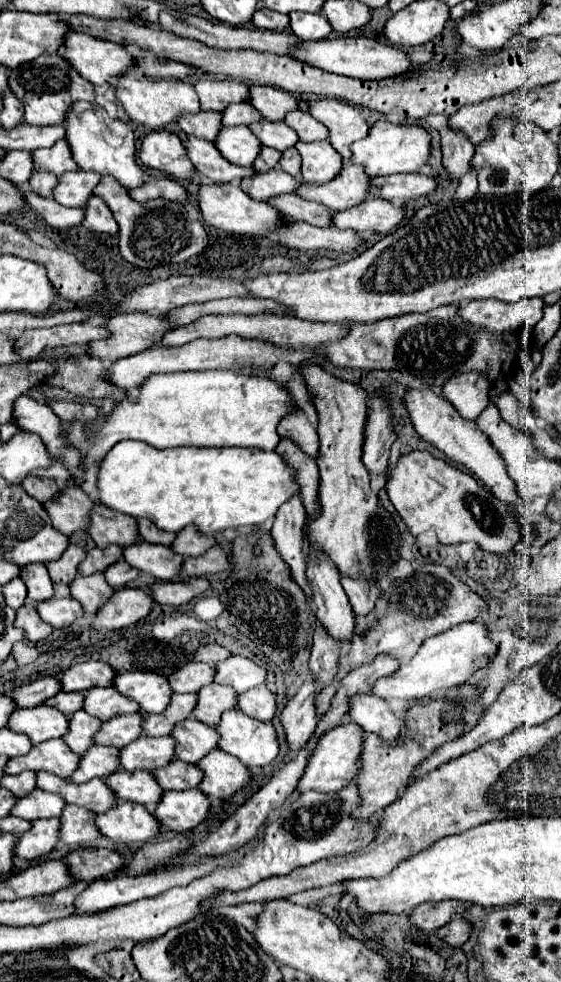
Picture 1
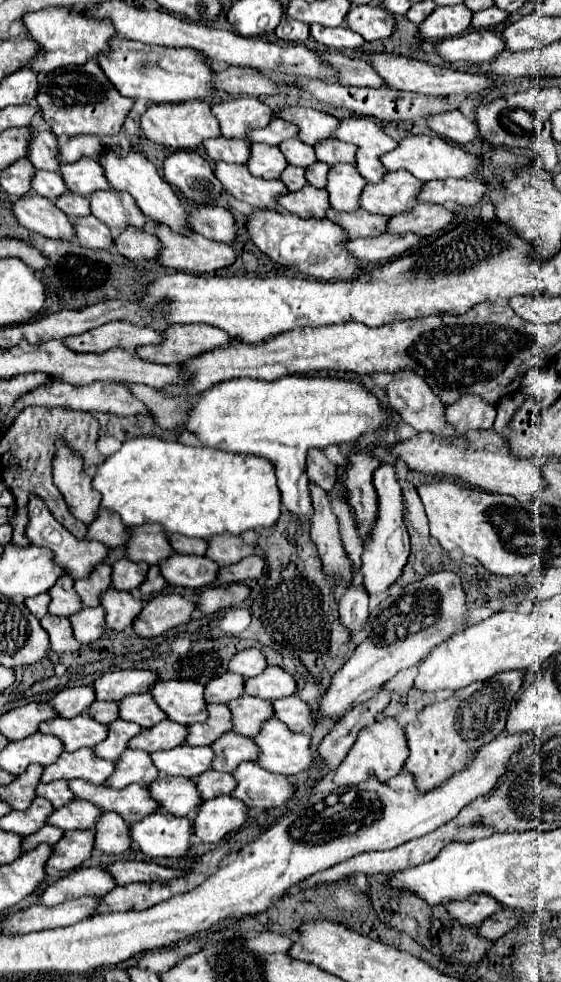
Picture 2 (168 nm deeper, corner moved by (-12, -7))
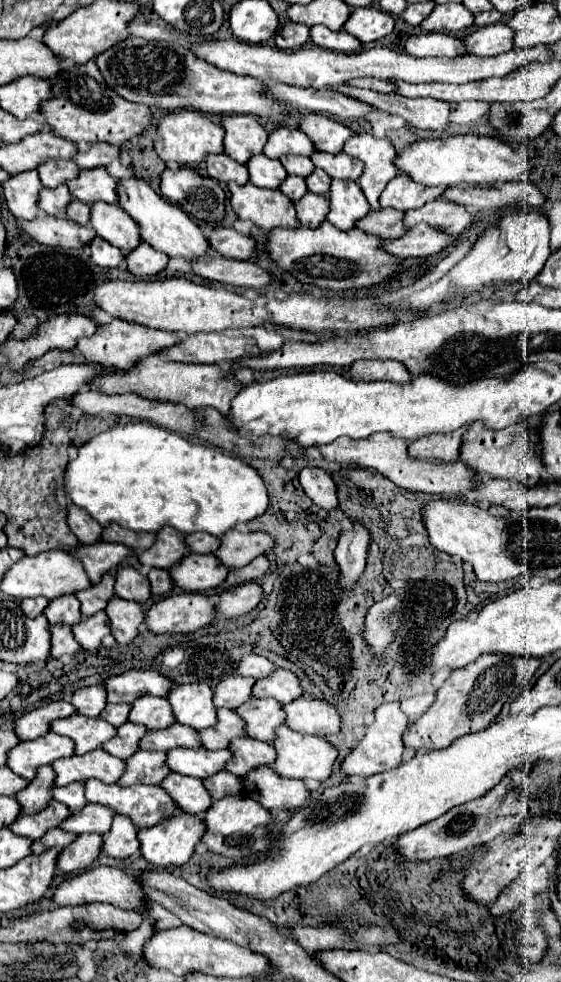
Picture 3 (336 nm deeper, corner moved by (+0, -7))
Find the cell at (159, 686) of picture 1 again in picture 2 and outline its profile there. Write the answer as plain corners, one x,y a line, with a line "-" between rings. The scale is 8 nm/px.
160,680
152,692
158,706
168,714
170,720
184,726
204,722
208,718
204,686
192,680

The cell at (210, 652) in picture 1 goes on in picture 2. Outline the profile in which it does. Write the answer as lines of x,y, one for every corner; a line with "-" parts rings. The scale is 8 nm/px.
250,648
250,650
242,650
238,652
230,664
228,664
228,672
236,672
244,678
252,678
252,676
258,676
258,672
264,672
264,668
268,666
264,654
256,648

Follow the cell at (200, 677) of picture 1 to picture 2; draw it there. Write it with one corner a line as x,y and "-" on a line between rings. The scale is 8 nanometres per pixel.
224,674
218,676
214,680
210,680
206,684
206,692
204,698
208,702
216,702
216,704
228,704
230,700
236,700
244,694
244,676
240,674

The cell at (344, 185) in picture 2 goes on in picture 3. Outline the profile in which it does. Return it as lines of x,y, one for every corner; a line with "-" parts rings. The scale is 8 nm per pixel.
332,180
328,200
330,210
326,220
340,230
354,228
354,222
366,216
370,210
364,192
352,180

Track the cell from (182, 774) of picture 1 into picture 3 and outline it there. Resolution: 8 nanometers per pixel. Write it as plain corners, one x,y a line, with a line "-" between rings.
216,772
214,776
208,776
202,780
204,788
212,796
212,800
220,800
230,794
240,794
242,790
242,778
234,776
230,772

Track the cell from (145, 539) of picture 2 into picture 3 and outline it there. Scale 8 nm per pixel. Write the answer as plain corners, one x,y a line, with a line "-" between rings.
162,528
156,532
156,542
138,554
140,570
148,572
150,568
170,568
188,552
184,544
184,536
174,528

